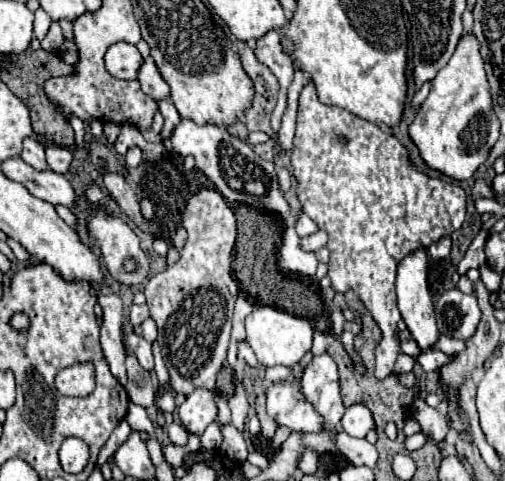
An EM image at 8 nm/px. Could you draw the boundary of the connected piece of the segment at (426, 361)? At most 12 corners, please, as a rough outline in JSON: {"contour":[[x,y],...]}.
{"contour":[[441,351],[417,357],[423,371],[431,373],[449,363],[451,357]]}

